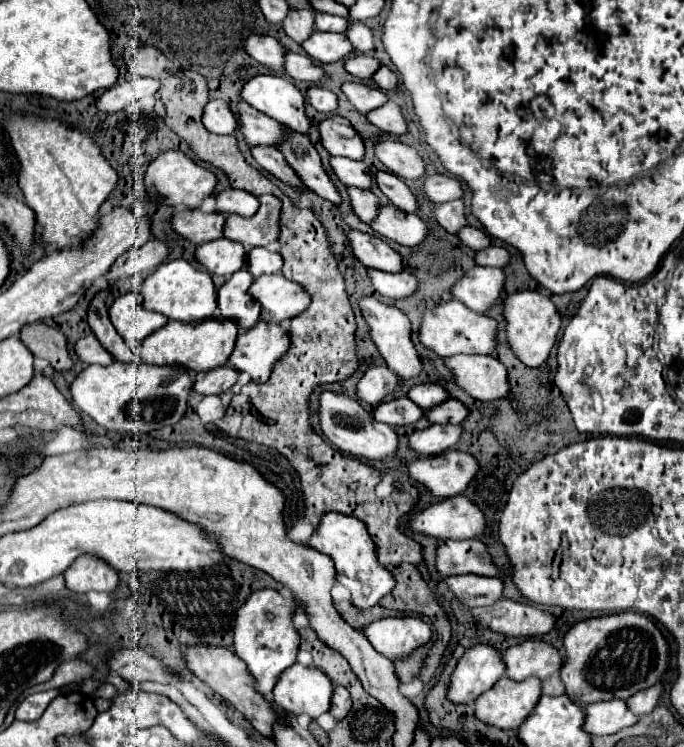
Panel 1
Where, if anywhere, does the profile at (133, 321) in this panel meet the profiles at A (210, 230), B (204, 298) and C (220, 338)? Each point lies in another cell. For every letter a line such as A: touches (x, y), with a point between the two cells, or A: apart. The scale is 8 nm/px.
A: apart
B: touches (151, 310)
C: touches (152, 332)

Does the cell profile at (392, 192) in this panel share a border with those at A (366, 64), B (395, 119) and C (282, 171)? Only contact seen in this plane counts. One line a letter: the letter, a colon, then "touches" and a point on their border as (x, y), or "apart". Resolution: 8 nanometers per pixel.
A: apart
B: apart
C: apart

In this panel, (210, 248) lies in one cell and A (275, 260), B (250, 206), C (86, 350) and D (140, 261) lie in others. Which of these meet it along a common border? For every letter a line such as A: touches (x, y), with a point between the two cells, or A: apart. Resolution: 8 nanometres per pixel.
A: touches (246, 257)
B: apart
C: apart
D: apart

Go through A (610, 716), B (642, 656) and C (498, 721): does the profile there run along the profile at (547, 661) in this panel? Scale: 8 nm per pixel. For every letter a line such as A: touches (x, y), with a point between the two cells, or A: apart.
A: apart
B: touches (563, 663)
C: touches (521, 679)

